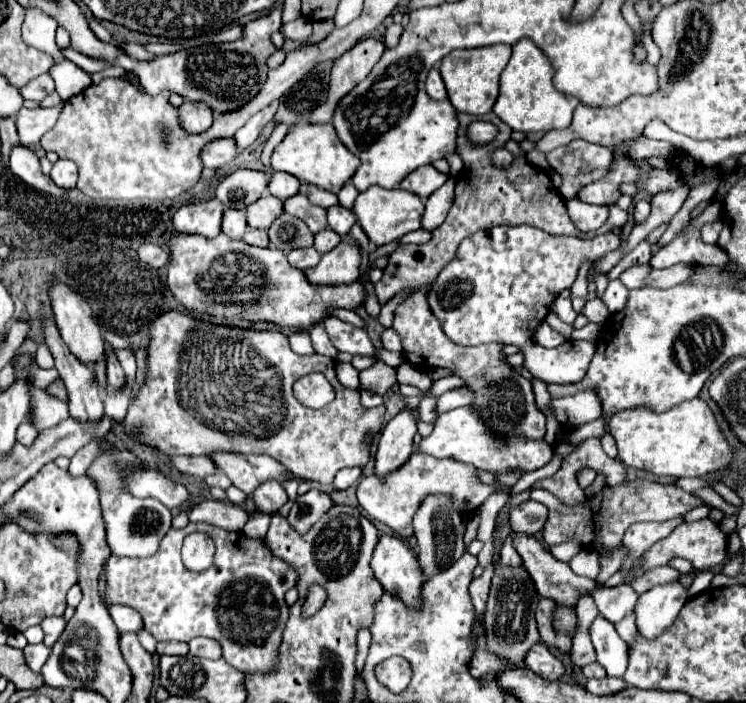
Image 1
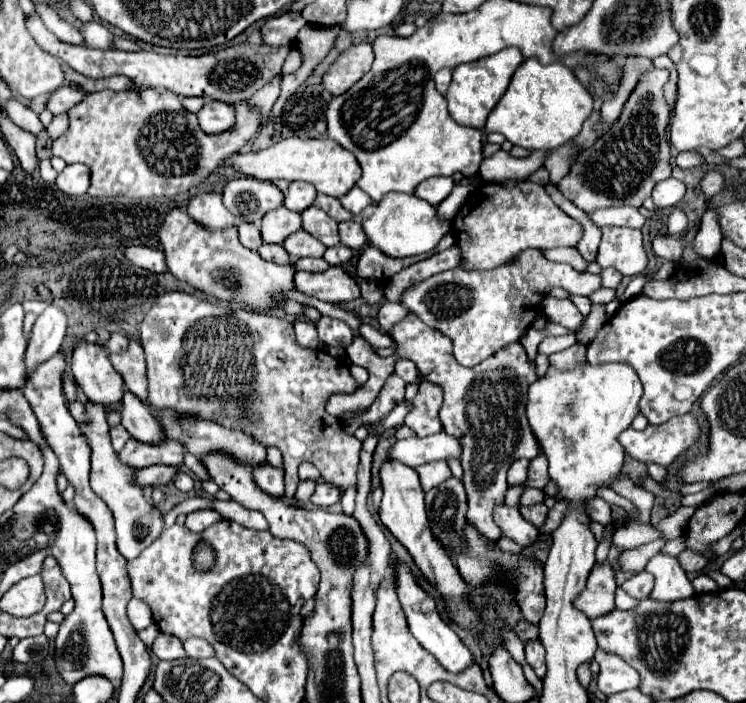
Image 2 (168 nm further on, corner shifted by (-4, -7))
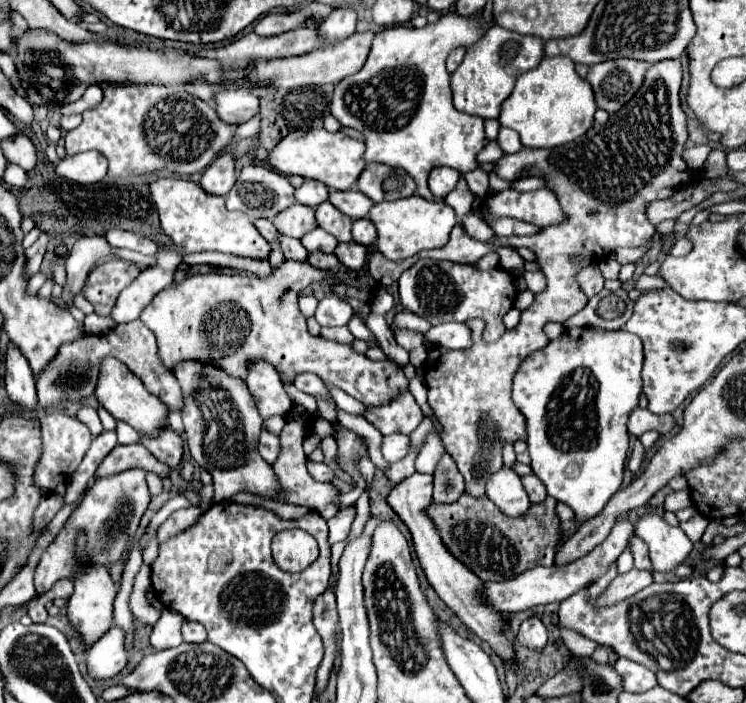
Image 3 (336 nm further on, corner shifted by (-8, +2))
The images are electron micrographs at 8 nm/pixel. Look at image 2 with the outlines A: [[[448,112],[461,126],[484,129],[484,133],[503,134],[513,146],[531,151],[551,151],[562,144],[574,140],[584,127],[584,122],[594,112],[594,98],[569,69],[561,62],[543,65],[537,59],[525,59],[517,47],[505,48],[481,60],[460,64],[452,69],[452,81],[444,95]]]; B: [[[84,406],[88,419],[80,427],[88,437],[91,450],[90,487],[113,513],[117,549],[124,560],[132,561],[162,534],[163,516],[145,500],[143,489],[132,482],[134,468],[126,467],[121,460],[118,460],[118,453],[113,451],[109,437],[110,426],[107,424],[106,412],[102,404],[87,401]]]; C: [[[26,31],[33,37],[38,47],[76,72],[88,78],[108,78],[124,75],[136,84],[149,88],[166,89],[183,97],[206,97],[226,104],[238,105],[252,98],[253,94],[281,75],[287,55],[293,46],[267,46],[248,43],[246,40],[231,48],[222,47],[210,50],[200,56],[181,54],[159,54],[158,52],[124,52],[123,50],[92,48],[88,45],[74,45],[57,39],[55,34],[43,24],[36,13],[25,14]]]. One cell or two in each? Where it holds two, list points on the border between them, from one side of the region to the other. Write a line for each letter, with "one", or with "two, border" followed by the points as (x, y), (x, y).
A: two, border (525, 59), (512, 74), (503, 95), (488, 113), (484, 128)
B: one
C: one

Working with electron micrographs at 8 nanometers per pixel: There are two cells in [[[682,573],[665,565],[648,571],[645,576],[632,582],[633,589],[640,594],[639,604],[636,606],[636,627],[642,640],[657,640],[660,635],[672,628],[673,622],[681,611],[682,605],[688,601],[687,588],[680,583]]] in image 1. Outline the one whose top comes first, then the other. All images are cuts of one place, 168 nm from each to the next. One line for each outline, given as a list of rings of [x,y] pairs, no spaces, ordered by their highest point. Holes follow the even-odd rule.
[[[668,564],[648,571],[645,576],[632,582],[632,586],[637,593],[642,594],[658,585],[678,584],[681,576],[680,571]]]
[[[682,583],[658,585],[640,594],[636,606],[636,627],[642,640],[657,640],[672,628],[673,622],[688,601],[687,588]]]

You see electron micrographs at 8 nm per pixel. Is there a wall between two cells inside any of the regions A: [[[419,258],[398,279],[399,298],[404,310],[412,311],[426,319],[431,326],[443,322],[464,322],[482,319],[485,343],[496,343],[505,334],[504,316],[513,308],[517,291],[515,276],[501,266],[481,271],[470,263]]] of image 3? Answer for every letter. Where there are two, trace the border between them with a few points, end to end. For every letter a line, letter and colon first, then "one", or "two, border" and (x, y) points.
A: one

